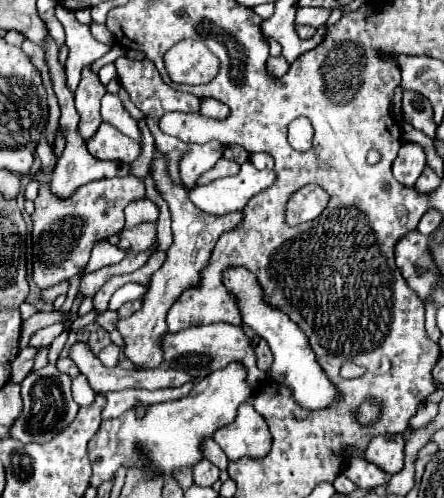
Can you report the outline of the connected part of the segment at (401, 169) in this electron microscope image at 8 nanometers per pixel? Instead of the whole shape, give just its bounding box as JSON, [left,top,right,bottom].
[392,143,426,187]

